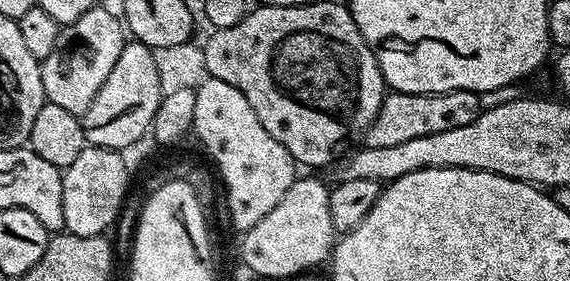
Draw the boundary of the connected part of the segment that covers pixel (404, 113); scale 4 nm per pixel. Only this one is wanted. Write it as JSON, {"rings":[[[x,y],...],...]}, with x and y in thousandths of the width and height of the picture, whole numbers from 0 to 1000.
{"rings":[[[798,317],[788,331],[698,331],[682,327],[663,409],[646,441],[635,477],[637,512],[644,523],[693,523],[698,509],[712,509],[718,495],[740,495],[740,480],[768,480],[768,466],[789,466],[795,452],[818,452],[818,438],[832,438],[846,399],[844,335],[825,317]]]}

